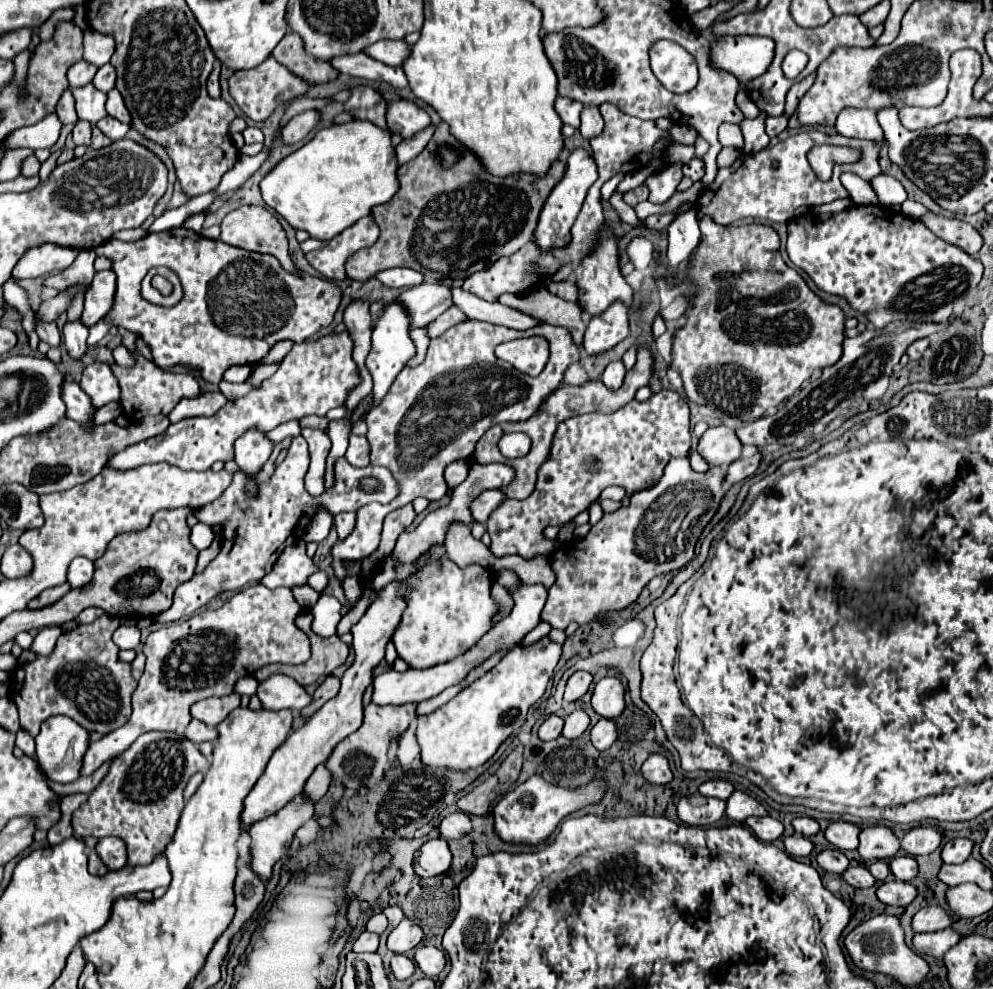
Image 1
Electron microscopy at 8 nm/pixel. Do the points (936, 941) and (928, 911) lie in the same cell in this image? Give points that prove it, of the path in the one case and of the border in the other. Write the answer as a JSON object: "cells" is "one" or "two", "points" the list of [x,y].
{"cells":"two","points":[[914,933],[940,932],[941,930],[946,930],[947,928],[951,927]]}

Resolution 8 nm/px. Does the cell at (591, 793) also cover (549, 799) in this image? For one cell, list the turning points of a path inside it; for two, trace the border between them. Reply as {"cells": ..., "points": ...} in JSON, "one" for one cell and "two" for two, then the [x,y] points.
{"cells":"one","points":[[570,799]]}

